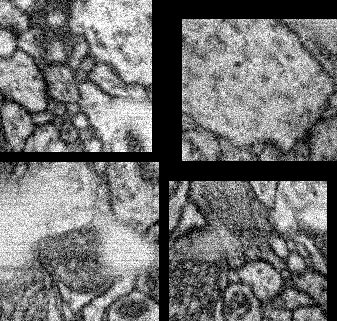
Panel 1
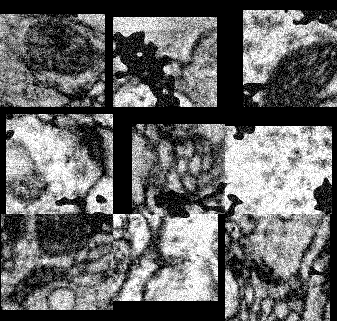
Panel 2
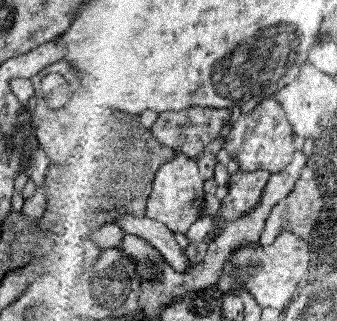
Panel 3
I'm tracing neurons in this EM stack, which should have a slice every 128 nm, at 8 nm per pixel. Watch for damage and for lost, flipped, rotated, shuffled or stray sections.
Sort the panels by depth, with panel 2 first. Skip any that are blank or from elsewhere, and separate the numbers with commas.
2, 3, 1

